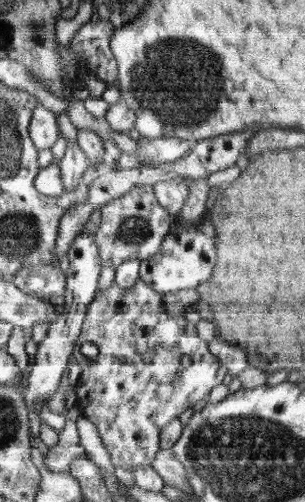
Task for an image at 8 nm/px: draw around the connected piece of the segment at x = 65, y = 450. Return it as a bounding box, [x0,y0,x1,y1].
[45,403,86,472]

